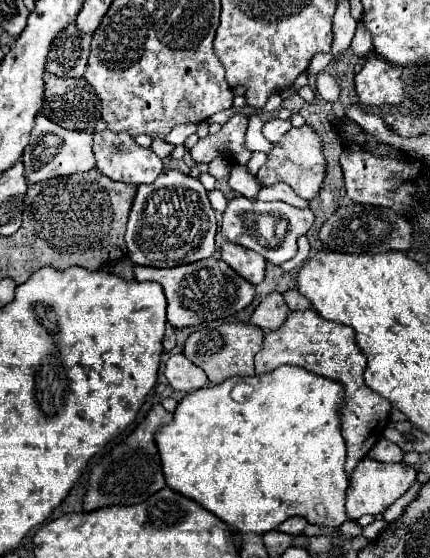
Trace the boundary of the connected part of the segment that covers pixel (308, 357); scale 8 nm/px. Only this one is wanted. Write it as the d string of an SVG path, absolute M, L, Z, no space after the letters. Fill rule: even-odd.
M314 308L304 312L290 312L288 320L278 330L266 332L264 348L256 354L254 364L258 376L272 372L282 364L298 364L308 372L330 378L344 386L344 406L340 406L340 422L342 422L342 436L346 440L348 474L368 454L374 442L382 438L392 406L386 398L382 398L380 394L376 394L364 384L362 374L366 368L366 356L360 352L352 328L322 318Z

